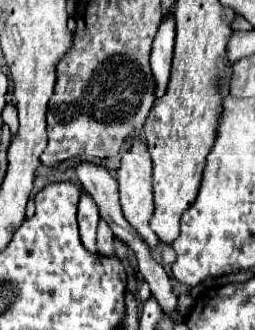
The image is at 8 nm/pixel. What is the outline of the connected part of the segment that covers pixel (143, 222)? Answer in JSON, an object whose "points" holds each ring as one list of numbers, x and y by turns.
{"points":[[132,143,128,151,122,153,122,163,118,169,118,185,120,185,120,205,126,221,140,233,150,249,158,245,158,237,150,229,150,219,154,213,154,189,152,189,152,159,144,143]]}

